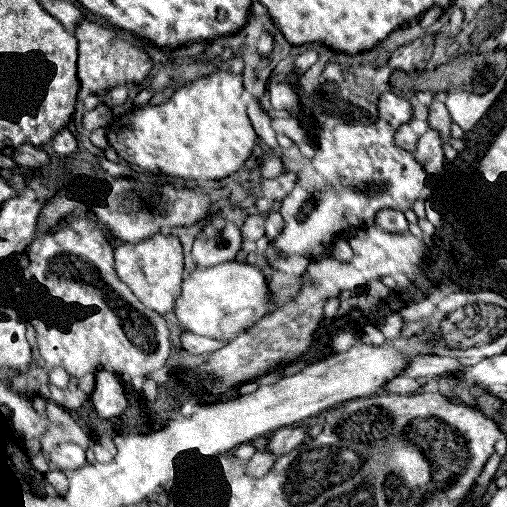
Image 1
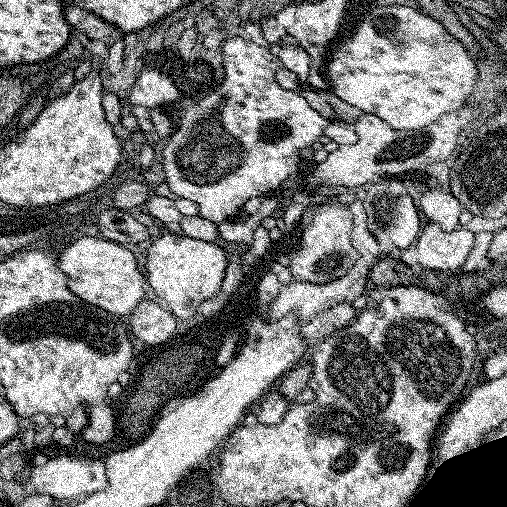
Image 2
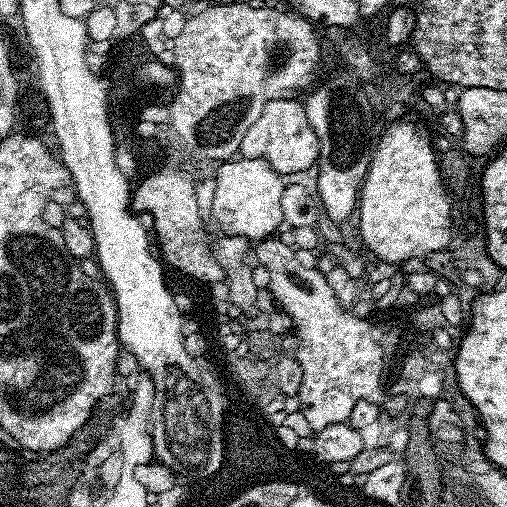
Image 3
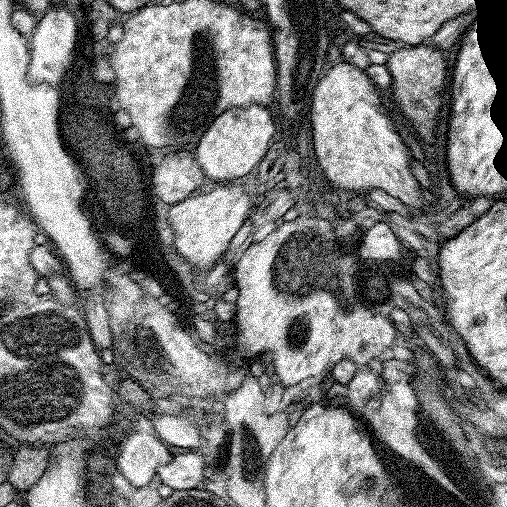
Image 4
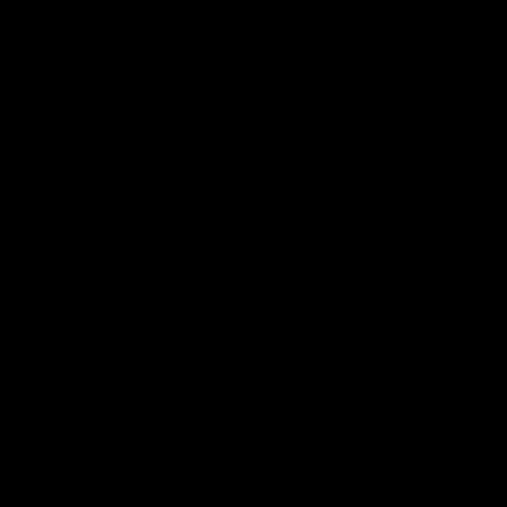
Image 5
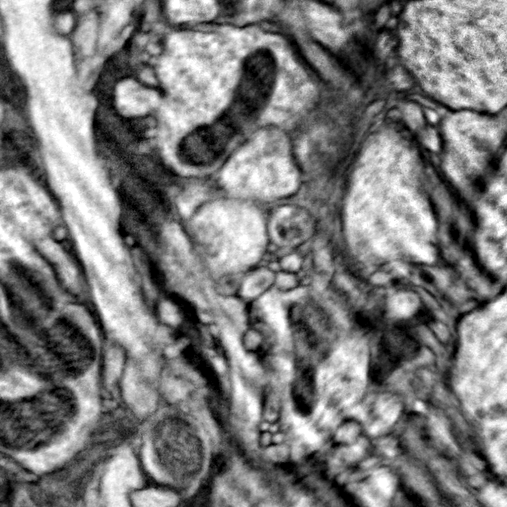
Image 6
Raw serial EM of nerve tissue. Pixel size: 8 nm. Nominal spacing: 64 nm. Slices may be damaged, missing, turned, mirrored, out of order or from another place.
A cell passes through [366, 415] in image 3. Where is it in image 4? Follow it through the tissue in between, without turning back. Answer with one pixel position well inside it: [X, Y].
[344, 370]

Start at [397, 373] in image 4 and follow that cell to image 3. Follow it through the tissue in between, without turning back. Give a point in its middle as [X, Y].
[367, 461]

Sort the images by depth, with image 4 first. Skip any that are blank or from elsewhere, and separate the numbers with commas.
4, 2, 6, 1, 3

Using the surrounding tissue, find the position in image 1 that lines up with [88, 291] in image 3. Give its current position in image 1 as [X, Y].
[335, 426]

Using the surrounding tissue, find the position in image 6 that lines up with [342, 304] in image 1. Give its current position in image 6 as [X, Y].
[205, 326]

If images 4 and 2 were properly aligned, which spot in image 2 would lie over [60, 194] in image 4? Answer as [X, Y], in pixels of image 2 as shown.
[193, 419]

